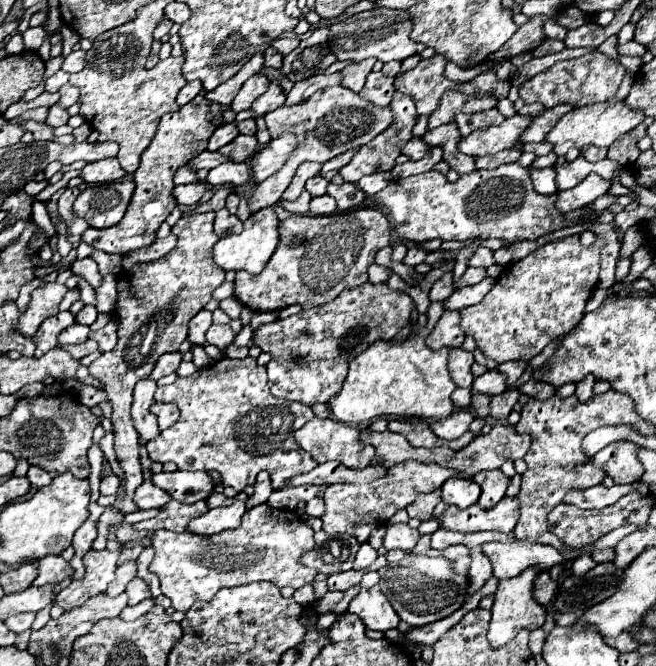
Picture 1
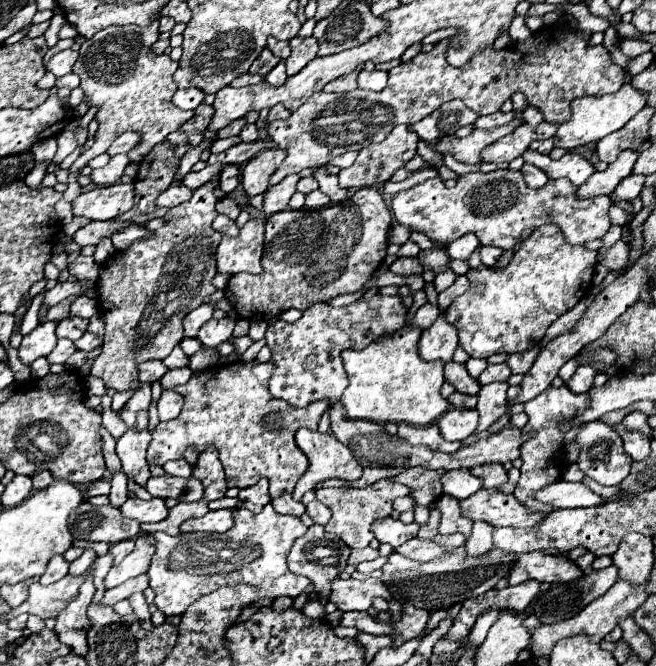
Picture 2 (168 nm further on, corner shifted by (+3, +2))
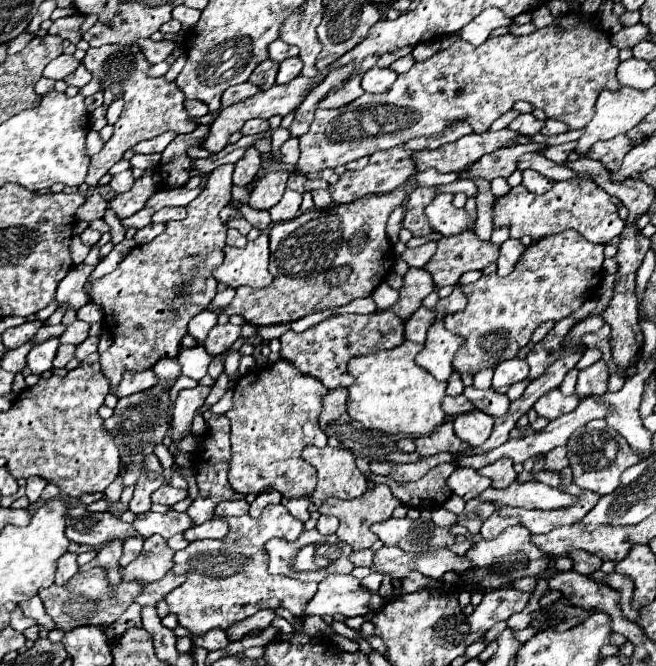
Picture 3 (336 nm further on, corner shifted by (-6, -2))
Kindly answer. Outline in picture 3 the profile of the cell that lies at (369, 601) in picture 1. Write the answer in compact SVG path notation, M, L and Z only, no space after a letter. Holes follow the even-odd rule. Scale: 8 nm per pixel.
M329 575L327 579L323 579L319 583L319 589L315 593L315 597L309 601L305 615L343 615L343 617L355 617L355 615L367 615L371 613L371 597L373 593L369 589L365 589L361 585L359 579L355 579L353 575Z

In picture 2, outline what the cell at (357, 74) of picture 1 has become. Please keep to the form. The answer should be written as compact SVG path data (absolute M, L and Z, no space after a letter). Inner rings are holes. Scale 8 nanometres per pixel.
M364 64L359 65L352 73L344 75L344 77L338 77L336 81L330 81L322 91L326 93L346 93L346 91L354 91L357 84L357 76L364 69Z

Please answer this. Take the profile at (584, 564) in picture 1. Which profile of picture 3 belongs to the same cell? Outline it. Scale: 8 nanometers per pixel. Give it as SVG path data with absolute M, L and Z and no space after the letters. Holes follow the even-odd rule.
M573 549L573 551L569 553L569 557L573 559L573 569L579 571L579 573L583 573L583 575L591 575L591 573L597 571L597 569L601 567L601 563L603 563L597 555L585 553L585 551L577 551L577 549Z

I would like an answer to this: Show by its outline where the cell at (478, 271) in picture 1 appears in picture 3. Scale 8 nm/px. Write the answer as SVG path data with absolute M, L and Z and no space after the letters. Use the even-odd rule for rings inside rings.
M457 285L449 297L445 297L445 299L441 299L441 301L437 303L437 311L439 311L439 313L437 313L437 319L443 319L443 317L449 315L449 313L463 311L465 307L467 307L465 293L463 293L461 285Z

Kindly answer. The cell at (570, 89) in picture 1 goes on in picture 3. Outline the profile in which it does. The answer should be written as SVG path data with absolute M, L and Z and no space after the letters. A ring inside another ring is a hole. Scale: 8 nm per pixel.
M567 13L557 17L553 25L537 29L531 35L503 35L481 43L479 47L459 39L451 43L445 51L435 53L427 61L415 63L405 75L399 75L393 87L381 95L363 93L357 101L341 109L317 109L315 119L305 135L299 137L301 157L295 165L295 175L307 175L313 171L335 169L347 165L359 157L371 155L377 149L391 149L413 137L441 133L453 119L465 119L475 127L475 133L485 133L489 125L511 111L515 101L529 101L533 107L543 109L547 117L559 119L569 125L569 129L583 129L593 119L595 99L601 89L617 91L621 89L615 69L619 65L619 49L609 43L609 33L601 27L599 19L593 15L581 17L579 13Z

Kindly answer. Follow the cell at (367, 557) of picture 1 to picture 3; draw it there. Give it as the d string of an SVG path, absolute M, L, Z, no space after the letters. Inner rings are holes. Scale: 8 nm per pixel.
M365 549L365 551L355 551L351 557L351 563L355 567L371 567L373 565L373 551Z

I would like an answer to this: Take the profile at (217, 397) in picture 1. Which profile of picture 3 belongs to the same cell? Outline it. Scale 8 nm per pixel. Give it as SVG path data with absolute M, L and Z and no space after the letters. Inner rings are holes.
M279 359L279 361L273 363L273 365L257 367L257 369L253 369L251 373L245 373L245 375L237 381L237 385L235 385L235 389L233 389L233 407L231 407L231 411L227 411L227 417L229 417L229 421L231 421L231 453L233 453L233 457L231 457L231 469L229 469L229 483L231 483L233 491L243 493L243 495L259 495L259 493L265 493L265 491L279 491L285 499L307 497L307 495L313 493L313 489L315 489L315 469L313 469L313 465L309 465L309 463L301 457L301 451L303 451L305 445L315 445L319 448L327 445L328 436L325 435L325 431L323 431L321 425L319 425L319 413L321 413L321 405L323 405L325 393L327 393L327 389L321 385L321 381L317 381L315 377L309 377L309 375L299 373L299 371L297 371L289 361L285 361L285 359Z

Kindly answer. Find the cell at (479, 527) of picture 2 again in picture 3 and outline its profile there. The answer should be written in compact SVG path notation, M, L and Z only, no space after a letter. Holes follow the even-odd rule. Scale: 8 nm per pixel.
M493 513L493 515L483 523L483 527L481 527L481 535L483 535L483 539L493 539L493 537L497 537L499 533L503 533L505 527L509 527L509 525L517 525L517 523L519 523L519 517L503 519L503 517L499 517L497 513Z

